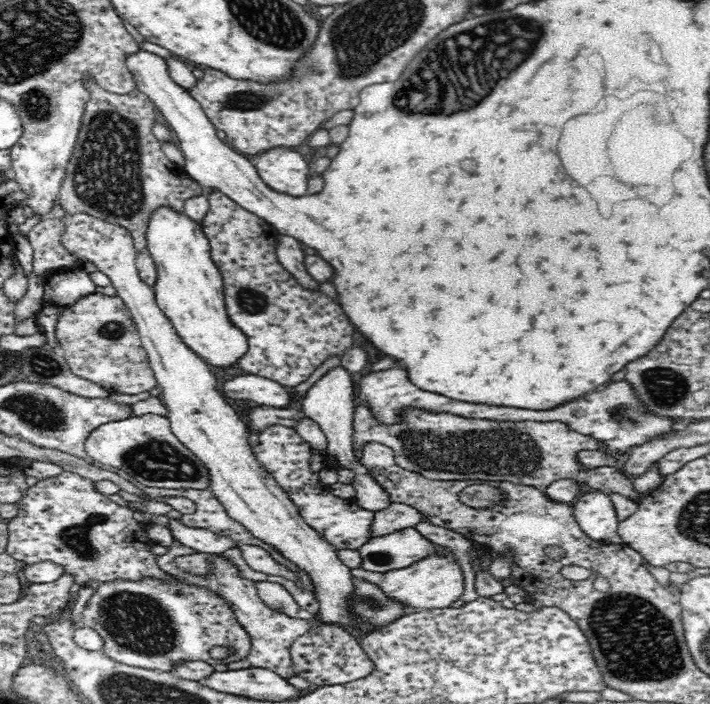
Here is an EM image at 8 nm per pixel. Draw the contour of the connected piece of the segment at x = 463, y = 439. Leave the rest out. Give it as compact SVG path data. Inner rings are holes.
M360 401L355 407L352 427L354 448L364 450L366 443L382 443L393 450L398 466L432 480L498 481L544 488L555 480L568 478L578 481L585 490L594 488L608 495L618 493L632 500L641 496L640 492L633 489L633 478L626 476L620 465L590 470L582 468L576 460L578 452L601 449L599 442L557 420L495 421L406 407L401 414L401 421L388 425L380 423L372 409Z

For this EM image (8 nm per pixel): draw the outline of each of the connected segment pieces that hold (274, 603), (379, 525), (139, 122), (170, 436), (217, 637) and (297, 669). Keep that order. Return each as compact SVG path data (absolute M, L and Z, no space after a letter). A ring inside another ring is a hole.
M276 580L255 582L254 587L256 587L258 597L266 607L290 617L314 621L314 615L300 609L290 593Z
M390 503L375 513L371 538L410 529L423 521L422 513L406 503Z
M95 78L86 79L86 89L90 97L86 103L85 114L81 119L81 128L72 158L66 166L66 176L60 190L59 203L68 214L82 212L126 228L131 232L137 252L147 250L146 230L156 208L171 208L182 214L186 200L202 195L200 184L186 173L182 166L172 163L162 151L156 138L155 104L136 88L129 94L112 94L95 82Z
M152 413L102 424L90 432L84 446L95 461L134 477L144 486L208 489L208 469L174 435L167 416Z
M142 578L142 580L132 581L132 580L114 580L99 583L96 592L94 591L93 596L88 600L86 608L82 614L80 624L86 627L92 628L98 632L98 634L103 638L103 652L106 656L109 656L112 660L116 662L125 664L127 666L134 666L137 668L144 668L147 670L161 671L161 672L174 672L175 665L178 665L178 662L188 662L188 661L202 661L207 662L210 665L216 665L218 662L224 662L229 664L234 660L242 660L248 656L250 648L252 648L252 643L250 643L250 635L246 632L246 629L240 625L236 615L232 611L231 605L228 602L225 602L218 594L215 594L212 589L208 587L202 587L194 585L194 583L188 583L186 580L175 581L160 581L158 578ZM212 646L232 646L235 648L235 653L227 656L223 659L216 659L210 657L210 648Z
M314 623L306 634L291 644L290 657L295 674L318 687L353 682L375 670L374 662L364 653L358 640L344 625L334 623Z

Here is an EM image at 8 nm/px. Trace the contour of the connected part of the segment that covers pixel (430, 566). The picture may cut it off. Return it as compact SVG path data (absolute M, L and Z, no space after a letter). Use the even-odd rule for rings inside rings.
M428 556L408 568L390 570L388 573L372 573L362 568L352 568L350 573L354 578L364 579L376 584L387 598L392 598L414 610L432 610L449 608L453 602L461 599L464 592L464 572L453 556Z

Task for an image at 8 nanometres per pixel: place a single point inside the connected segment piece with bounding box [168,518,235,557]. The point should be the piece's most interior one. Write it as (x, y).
(202, 541)

